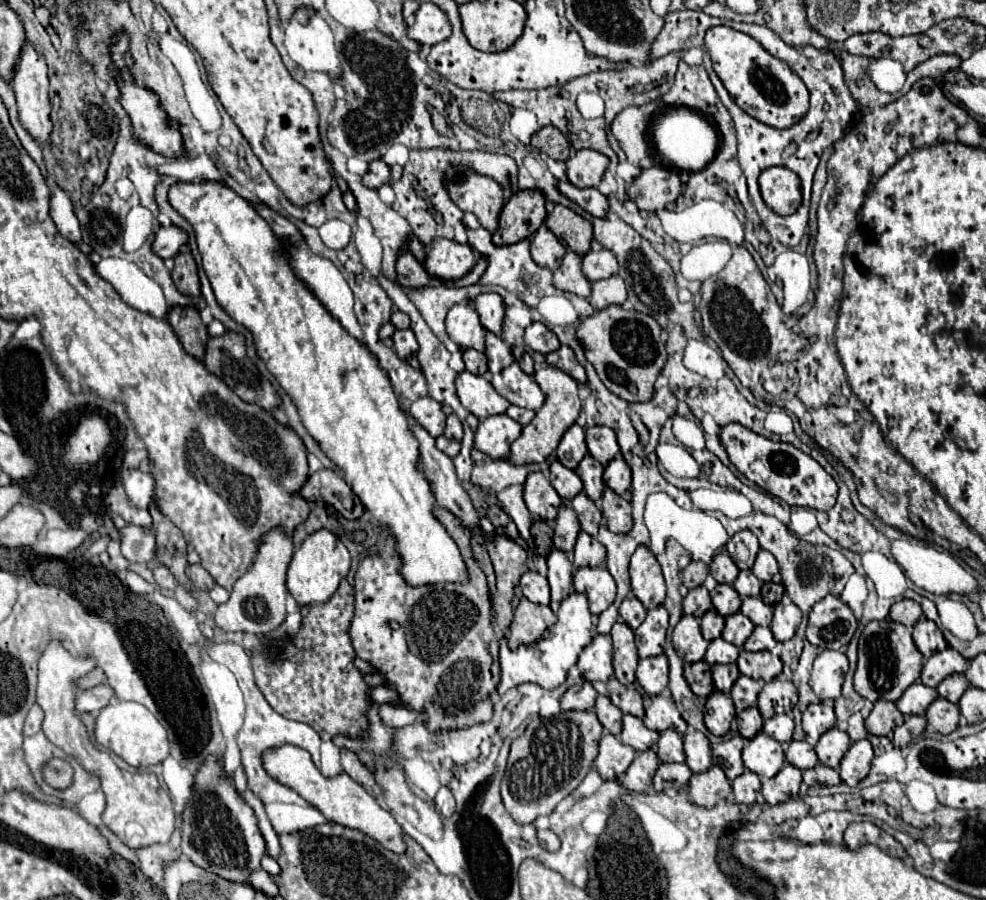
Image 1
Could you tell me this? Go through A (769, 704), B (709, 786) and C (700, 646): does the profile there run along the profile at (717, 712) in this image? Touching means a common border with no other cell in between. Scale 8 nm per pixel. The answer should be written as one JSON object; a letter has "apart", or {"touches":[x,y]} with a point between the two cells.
{"A":"apart","B":"apart","C":"apart"}

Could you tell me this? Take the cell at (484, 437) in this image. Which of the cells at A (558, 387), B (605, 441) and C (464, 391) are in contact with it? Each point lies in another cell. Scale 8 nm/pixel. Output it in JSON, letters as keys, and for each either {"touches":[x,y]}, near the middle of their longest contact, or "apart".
{"A":{"touches":[512,442]},"B":"apart","C":{"touches":[492,415]}}

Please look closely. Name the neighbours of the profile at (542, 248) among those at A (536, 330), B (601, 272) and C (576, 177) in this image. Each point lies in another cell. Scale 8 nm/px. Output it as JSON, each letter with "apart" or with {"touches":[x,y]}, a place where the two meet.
{"A":"apart","B":"apart","C":"apart"}

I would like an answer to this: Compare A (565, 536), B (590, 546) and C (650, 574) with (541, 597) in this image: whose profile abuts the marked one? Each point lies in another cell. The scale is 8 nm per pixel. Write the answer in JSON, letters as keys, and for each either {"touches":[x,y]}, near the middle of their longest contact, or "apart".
{"A":"apart","B":"apart","C":"apart"}

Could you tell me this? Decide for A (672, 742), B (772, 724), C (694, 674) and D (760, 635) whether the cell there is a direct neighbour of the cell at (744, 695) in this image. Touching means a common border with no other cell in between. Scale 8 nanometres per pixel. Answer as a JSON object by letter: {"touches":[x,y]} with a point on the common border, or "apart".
{"A":"apart","B":"apart","C":"apart","D":"apart"}

